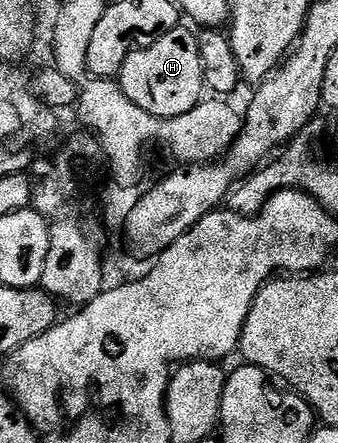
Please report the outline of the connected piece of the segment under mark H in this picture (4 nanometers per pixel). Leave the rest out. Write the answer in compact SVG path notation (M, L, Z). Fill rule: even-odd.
M178 25L171 29L171 33L159 37L155 45L131 53L121 66L119 82L123 93L127 93L127 97L139 105L139 109L147 109L147 113L160 119L179 117L195 109L202 102L204 95L201 94L207 91L197 35L188 29L188 26Z

